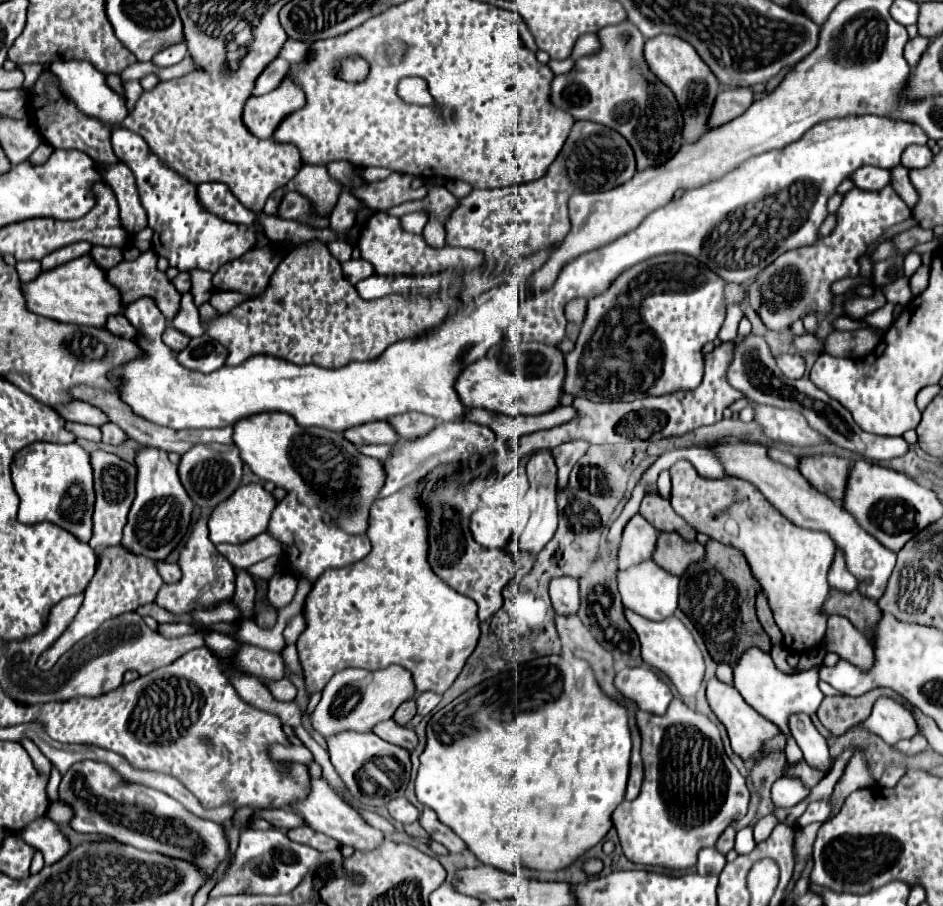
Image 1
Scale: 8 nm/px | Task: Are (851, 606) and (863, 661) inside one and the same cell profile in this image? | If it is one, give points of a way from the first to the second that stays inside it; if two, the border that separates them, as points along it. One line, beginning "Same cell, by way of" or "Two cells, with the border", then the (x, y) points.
Two cells, with the border (829, 615), (839, 614), (845, 616), (868, 639), (868, 642), (874, 647)

